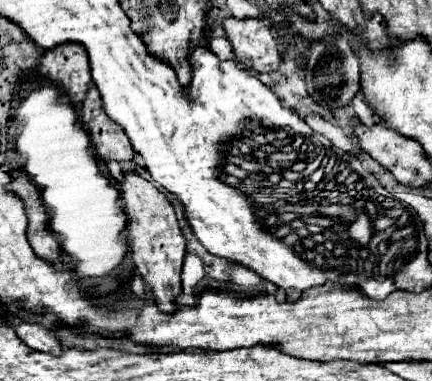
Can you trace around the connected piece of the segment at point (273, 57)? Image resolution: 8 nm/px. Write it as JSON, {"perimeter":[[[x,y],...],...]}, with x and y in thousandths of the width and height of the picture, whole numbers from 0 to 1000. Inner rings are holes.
{"perimeter":[[[525,45],[516,55],[516,76],[553,165],[613,192],[646,181],[650,139],[613,50]]]}

